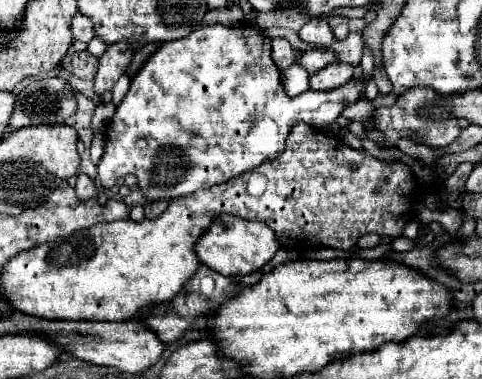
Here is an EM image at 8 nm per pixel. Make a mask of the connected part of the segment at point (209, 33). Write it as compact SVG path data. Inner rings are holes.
M208 24L208 26L198 26L188 38L182 38L182 40L174 40L174 42L164 42L152 56L150 60L144 64L144 68L134 76L134 80L130 82L130 90L128 94L124 96L124 100L120 102L120 106L116 108L112 120L108 122L106 126L106 148L104 148L104 154L98 162L98 178L102 180L100 184L104 188L112 188L116 184L116 178L120 176L126 176L126 174L134 174L138 178L138 186L140 186L140 192L146 200L172 200L172 198L180 198L180 196L188 196L188 194L194 194L196 190L204 190L204 188L210 188L214 184L222 184L222 182L228 182L256 166L260 166L264 160L272 160L276 158L278 154L282 154L284 150L284 140L288 136L288 132L292 130L292 126L296 122L306 122L314 128L320 128L324 124L332 124L336 122L336 118L340 116L342 108L356 102L360 98L360 94L364 92L364 86L366 82L360 80L360 82L348 82L340 88L334 88L334 90L328 90L328 92L314 92L314 90L306 90L302 92L300 96L296 98L290 98L286 92L284 92L284 84L282 84L282 74L278 70L278 66L274 64L272 60L272 38L260 30L258 26L254 24L236 24L236 26L224 26L224 24Z

